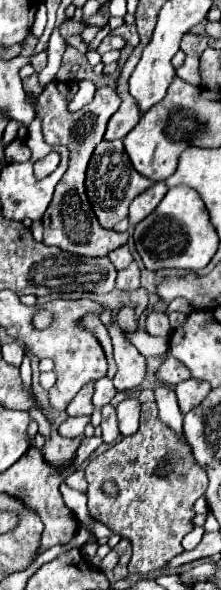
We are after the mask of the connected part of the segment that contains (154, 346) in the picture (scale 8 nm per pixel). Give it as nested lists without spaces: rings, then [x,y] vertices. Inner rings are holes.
[[[141,331],[133,333],[124,332],[124,336],[128,338],[146,358],[163,355],[168,351],[168,340],[164,337],[151,336]]]

